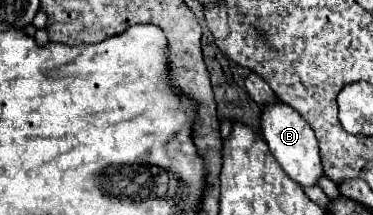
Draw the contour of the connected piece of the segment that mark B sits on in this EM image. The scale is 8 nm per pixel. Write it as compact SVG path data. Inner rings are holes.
M282 101L268 103L260 113L260 125L262 125L262 135L264 135L272 155L276 157L280 167L286 171L286 175L290 179L294 179L296 183L300 183L302 187L316 185L318 177L322 175L322 161L318 155L318 141L314 137L314 131L302 119L302 115L294 107L286 105Z

